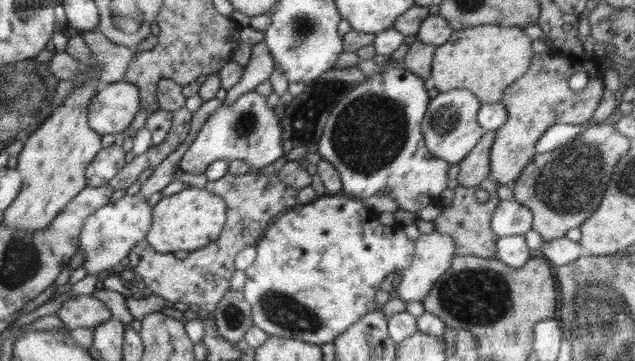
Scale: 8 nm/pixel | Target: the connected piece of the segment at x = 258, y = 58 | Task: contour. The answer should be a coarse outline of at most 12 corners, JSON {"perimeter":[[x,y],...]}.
{"perimeter":[[265,41],[252,46],[241,80],[226,92],[230,105],[269,79],[274,58]]}

